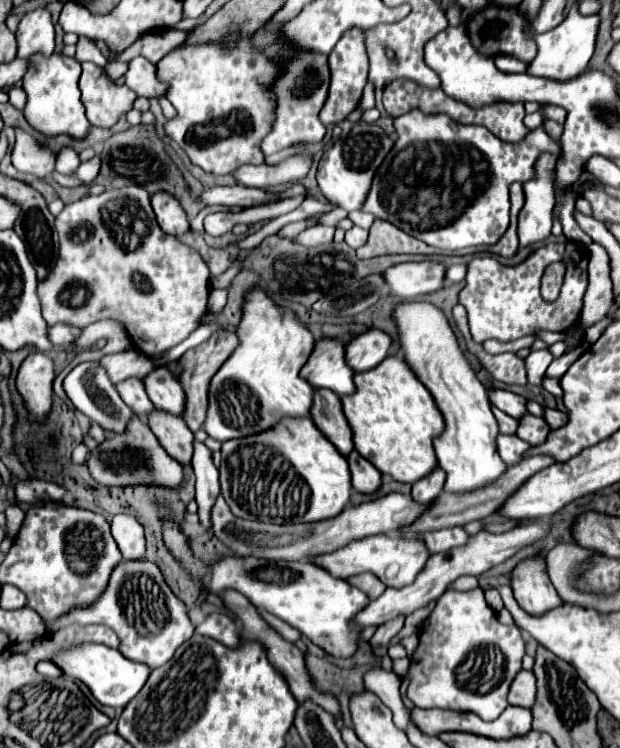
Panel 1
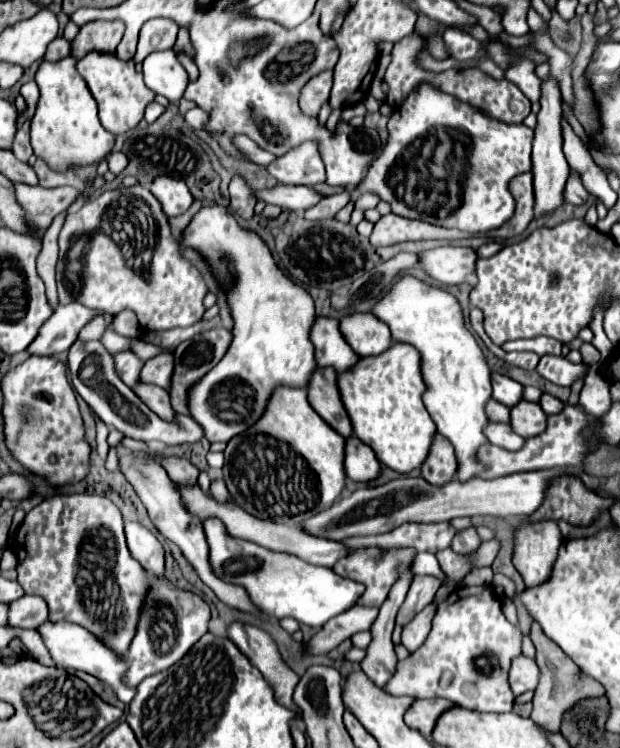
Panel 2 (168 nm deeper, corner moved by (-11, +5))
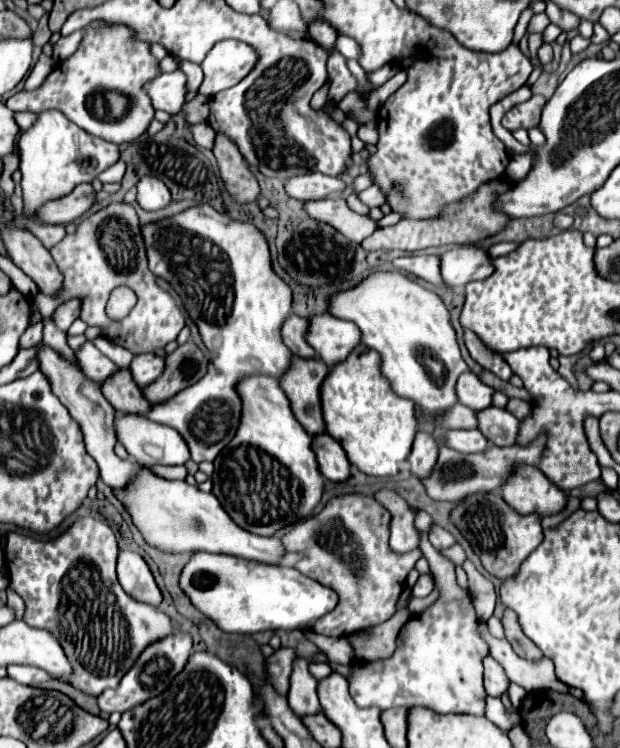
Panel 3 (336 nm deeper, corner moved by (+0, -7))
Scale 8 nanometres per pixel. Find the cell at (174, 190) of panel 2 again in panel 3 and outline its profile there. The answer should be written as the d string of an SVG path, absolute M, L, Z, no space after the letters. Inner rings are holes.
M143 176L137 184L137 204L143 210L161 210L171 204L171 192L153 176Z

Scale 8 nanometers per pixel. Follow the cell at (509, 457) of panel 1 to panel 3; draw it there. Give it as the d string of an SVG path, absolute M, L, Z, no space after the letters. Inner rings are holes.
M449 430L447 446L463 454L475 454L475 452L485 452L489 448L489 442L477 430Z

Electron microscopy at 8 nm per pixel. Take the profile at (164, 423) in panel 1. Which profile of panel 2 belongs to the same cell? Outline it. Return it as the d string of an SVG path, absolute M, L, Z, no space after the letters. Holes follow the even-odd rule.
M140 382L140 388L132 388L136 392L136 396L152 410L156 412L162 420L172 420L174 418L174 410L170 406L170 398L168 392L164 388L156 388L154 384L144 384Z

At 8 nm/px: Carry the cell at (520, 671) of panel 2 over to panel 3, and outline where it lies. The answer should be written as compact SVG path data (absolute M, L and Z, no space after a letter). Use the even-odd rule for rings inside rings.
M491 656L485 658L485 690L493 698L501 698L503 694L509 692L511 680L505 674L505 668L493 660Z

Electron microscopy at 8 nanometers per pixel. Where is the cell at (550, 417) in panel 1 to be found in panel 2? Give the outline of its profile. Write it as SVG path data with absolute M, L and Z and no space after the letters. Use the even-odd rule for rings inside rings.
M542 394L542 396L540 396L540 408L542 408L546 414L556 414L556 412L560 412L560 410L564 408L564 404L562 404L558 398L550 396L550 394Z

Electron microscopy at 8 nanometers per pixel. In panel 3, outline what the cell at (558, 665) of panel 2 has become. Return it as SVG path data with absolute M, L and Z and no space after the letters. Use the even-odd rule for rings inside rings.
M505 610L501 622L505 626L505 638L509 640L509 644L513 646L517 656L521 656L525 660L541 660L543 658L541 652L535 648L535 644L529 642L527 636L523 634L519 620L517 620L517 614L513 610Z

